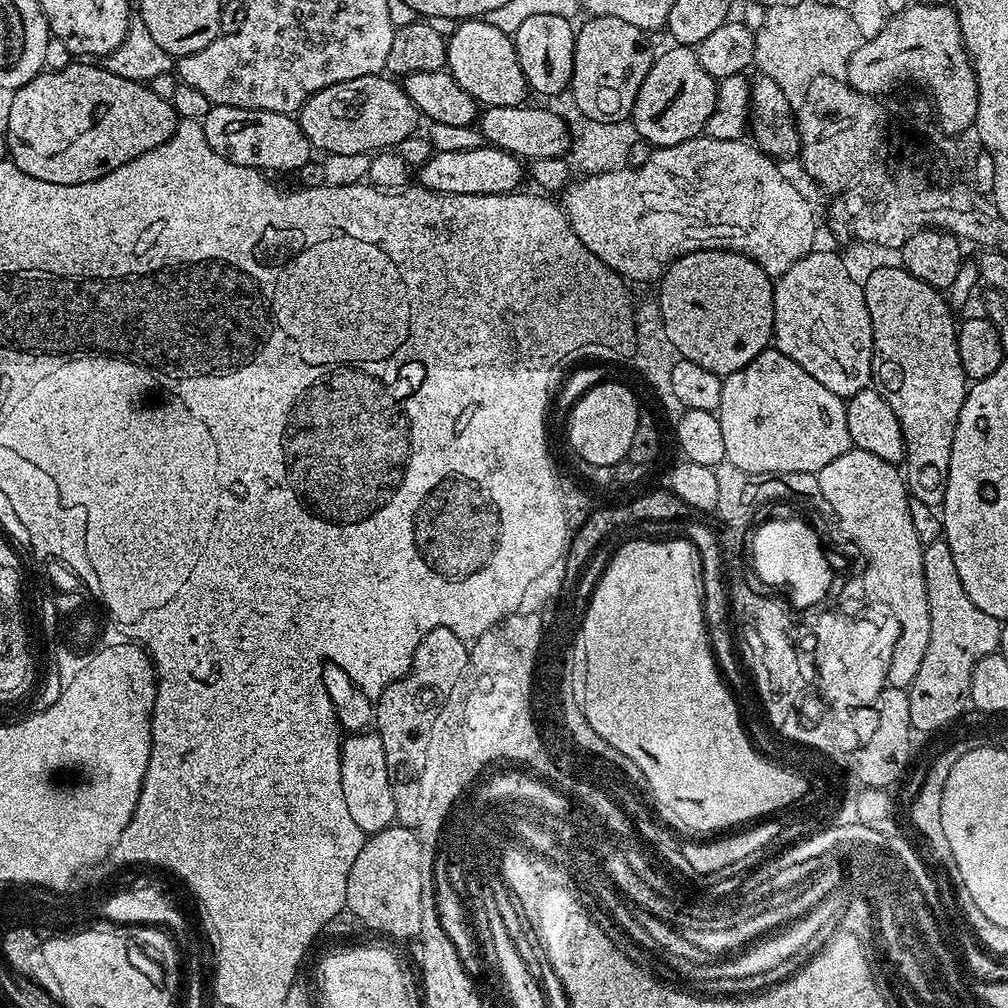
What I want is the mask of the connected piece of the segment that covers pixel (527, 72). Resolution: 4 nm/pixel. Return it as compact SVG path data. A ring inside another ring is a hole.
M530 14L514 34L514 43L522 74L529 89L542 98L559 96L569 91L574 70L576 28L573 21L558 14Z

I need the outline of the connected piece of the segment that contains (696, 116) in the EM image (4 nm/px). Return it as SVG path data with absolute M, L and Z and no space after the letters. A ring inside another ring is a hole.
M671 46L664 53L653 59L650 70L646 74L646 82L642 82L642 90L638 90L638 98L632 107L630 117L636 128L636 135L641 140L648 140L656 148L674 146L678 142L686 142L701 135L707 129L710 114L714 114L717 81L706 70L702 70L702 62L698 62L695 47Z

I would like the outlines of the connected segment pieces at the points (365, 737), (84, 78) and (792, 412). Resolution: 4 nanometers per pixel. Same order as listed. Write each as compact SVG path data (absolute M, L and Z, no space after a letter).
M372 730L345 735L340 746L340 769L340 793L346 794L350 818L354 818L366 834L389 827L396 820L396 803L392 793L392 773L388 770L388 750L382 744L382 738Z
M73 62L64 69L58 69L56 71L45 70L38 73L34 79L30 82L26 82L26 86L17 88L11 93L12 101L9 102L8 108L12 111L12 132L9 131L7 137L8 155L12 163L18 166L18 170L30 174L30 178L42 178L42 182L81 184L82 182L94 182L98 178L102 178L106 174L118 170L118 166L122 166L134 158L138 158L142 154L146 154L158 146L162 146L162 142L166 142L174 134L174 130L178 123L178 117L171 103L169 103L165 97L163 100L158 93L151 92L148 88L151 87L149 87L147 83L128 81L118 74L111 73L110 70L96 62Z
M769 346L763 352L759 352L749 364L742 366L742 370L731 372L729 376L723 377L723 381L722 402L718 409L718 415L720 417L720 425L722 426L722 438L726 442L727 463L738 466L738 470L746 470L754 474L766 474L767 472L817 473L822 470L822 466L830 466L830 462L834 462L834 458L846 454L849 448L853 447L850 430L846 426L845 401L841 397L835 396L830 390L826 390L826 386L822 386L822 382L818 382L818 378L806 374L806 370L802 370L802 366L798 366L798 362L794 362L786 354L779 352L774 346Z

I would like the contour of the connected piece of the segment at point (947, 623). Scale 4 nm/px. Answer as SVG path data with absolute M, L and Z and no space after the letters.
M941 538L924 545L922 574L926 582L926 602L930 610L930 646L918 675L908 689L910 722L917 733L936 732L951 720L959 721L969 707L970 678L974 666L1000 647L1001 621L978 610L958 578L954 554L950 554L947 540Z

